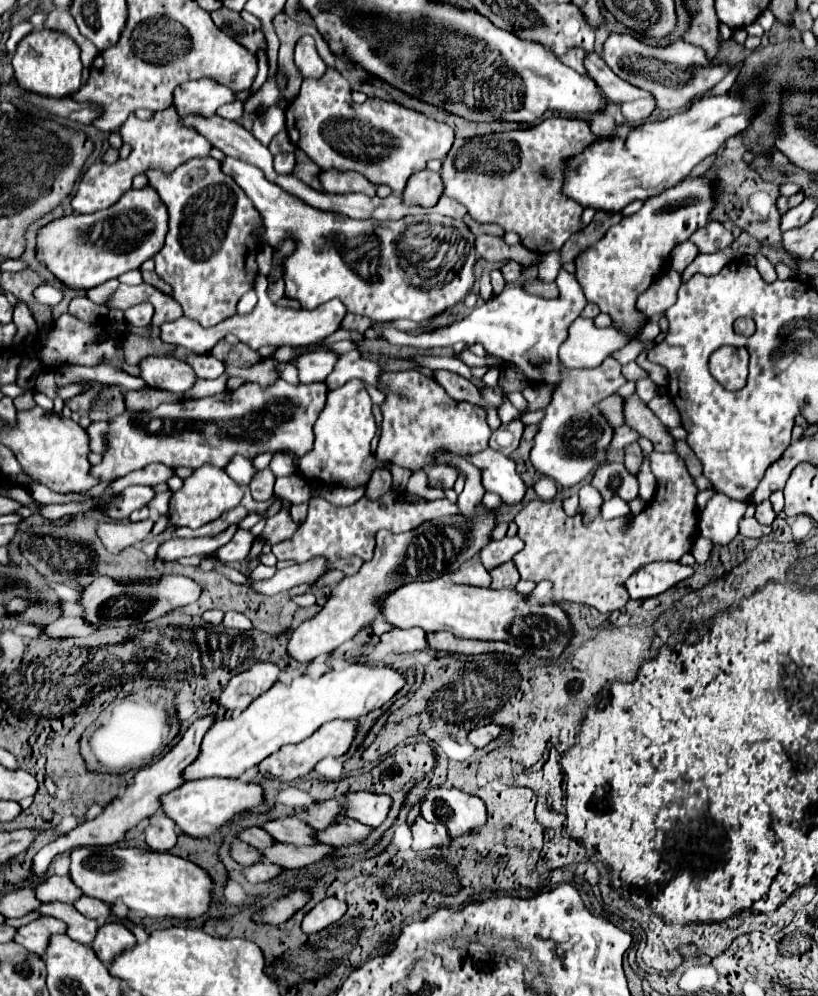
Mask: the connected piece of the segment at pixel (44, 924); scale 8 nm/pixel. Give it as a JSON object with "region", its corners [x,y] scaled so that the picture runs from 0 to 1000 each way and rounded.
{"region":[[[46,921],[44,925],[22,933],[20,947],[44,959],[54,959],[54,953],[59,953],[59,941],[64,941],[64,937],[81,937],[81,929],[76,929],[76,925],[68,921]]]}

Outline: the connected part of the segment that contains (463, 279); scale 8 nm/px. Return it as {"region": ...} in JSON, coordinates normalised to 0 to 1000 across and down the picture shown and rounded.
{"region":[[[276,158],[271,162],[271,172],[281,176],[311,204],[315,214],[323,220],[323,242],[333,248],[359,242],[362,250],[357,256],[342,260],[342,272],[350,284],[350,298],[364,300],[372,310],[384,310],[391,304],[403,300],[416,300],[425,314],[452,318],[455,322],[479,322],[479,320],[501,320],[506,324],[523,322],[557,304],[577,292],[582,284],[579,266],[582,266],[582,246],[579,236],[565,220],[550,220],[538,216],[504,216],[491,218],[489,222],[474,222],[465,226],[455,220],[428,220],[416,218],[416,214],[391,214],[372,206],[364,198],[357,198],[340,186],[325,182],[323,174],[293,160]]]}

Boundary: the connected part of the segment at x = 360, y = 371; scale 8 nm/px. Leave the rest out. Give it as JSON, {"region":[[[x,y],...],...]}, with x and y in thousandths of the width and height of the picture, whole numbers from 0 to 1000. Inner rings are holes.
{"region":[[[428,352],[428,354],[416,356],[416,362],[411,364],[408,372],[399,379],[396,385],[401,387],[401,393],[406,393],[428,381],[445,381],[445,383],[460,387],[462,379],[465,379],[465,370],[460,364],[443,360],[440,354],[435,354],[435,352]]]}

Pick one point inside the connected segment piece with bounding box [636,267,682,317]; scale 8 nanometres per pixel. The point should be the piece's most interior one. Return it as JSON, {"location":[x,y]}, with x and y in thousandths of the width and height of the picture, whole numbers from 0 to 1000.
{"location":[808,296]}

